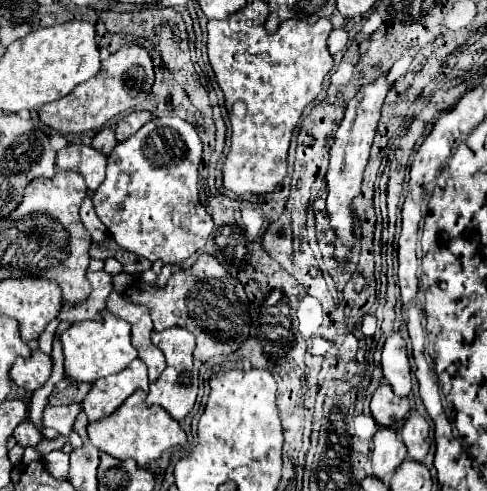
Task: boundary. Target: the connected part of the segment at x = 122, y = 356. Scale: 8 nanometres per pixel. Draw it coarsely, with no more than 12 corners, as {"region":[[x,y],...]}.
{"region":[[102,321],[62,333],[64,377],[94,383],[138,357],[130,323]]}

